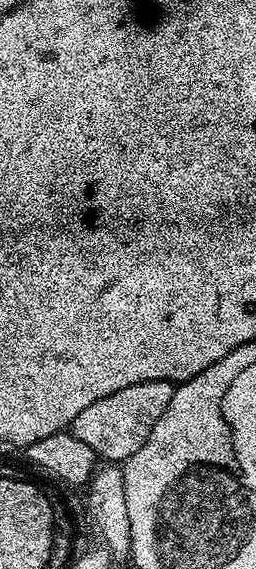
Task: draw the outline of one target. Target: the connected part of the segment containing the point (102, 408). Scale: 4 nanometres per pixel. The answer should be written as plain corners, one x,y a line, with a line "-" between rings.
147,380
143,384
131,384
131,388
119,388
119,392
111,392
111,396
103,396
103,400
95,400
95,404
83,408
83,412
75,416
71,433
75,440
88,444
98,459
123,464
143,448
147,436
151,436
151,428
155,428
167,404
171,404
174,389
174,383
163,380

